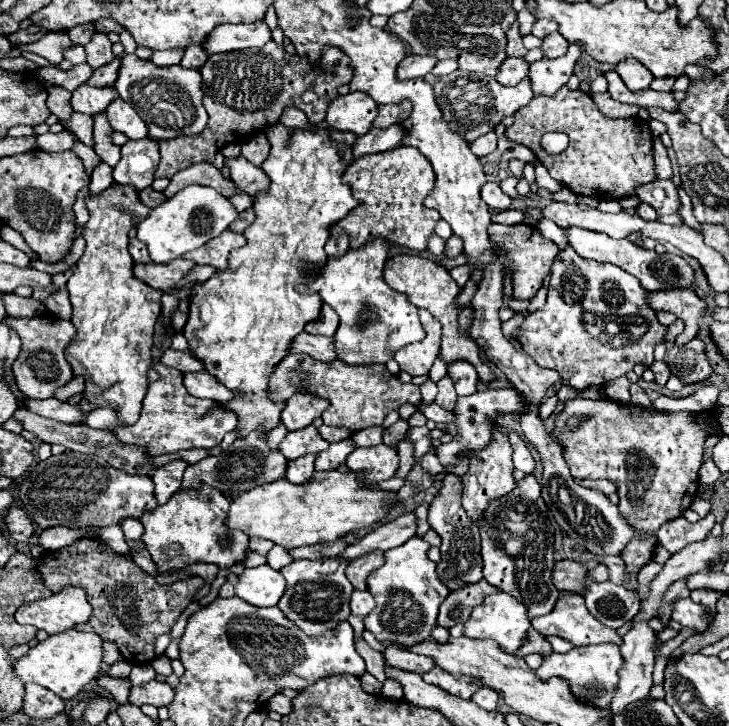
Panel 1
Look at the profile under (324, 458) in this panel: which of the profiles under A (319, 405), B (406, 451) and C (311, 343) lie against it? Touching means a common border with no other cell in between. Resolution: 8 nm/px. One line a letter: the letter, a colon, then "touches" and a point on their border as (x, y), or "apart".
A: apart
B: apart
C: apart

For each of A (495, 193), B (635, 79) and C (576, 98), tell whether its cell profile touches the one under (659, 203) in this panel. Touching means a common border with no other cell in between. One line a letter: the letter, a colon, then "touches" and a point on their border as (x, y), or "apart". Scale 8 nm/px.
A: apart
B: apart
C: touches (642, 183)

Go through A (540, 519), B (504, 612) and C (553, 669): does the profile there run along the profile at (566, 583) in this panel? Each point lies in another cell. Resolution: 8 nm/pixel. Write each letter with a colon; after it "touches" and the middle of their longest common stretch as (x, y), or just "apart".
A: touches (551, 579)
B: apart
C: apart

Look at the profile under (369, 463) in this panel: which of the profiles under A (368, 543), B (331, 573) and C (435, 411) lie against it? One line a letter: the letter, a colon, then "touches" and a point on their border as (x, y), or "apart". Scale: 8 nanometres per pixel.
A: apart
B: apart
C: apart

